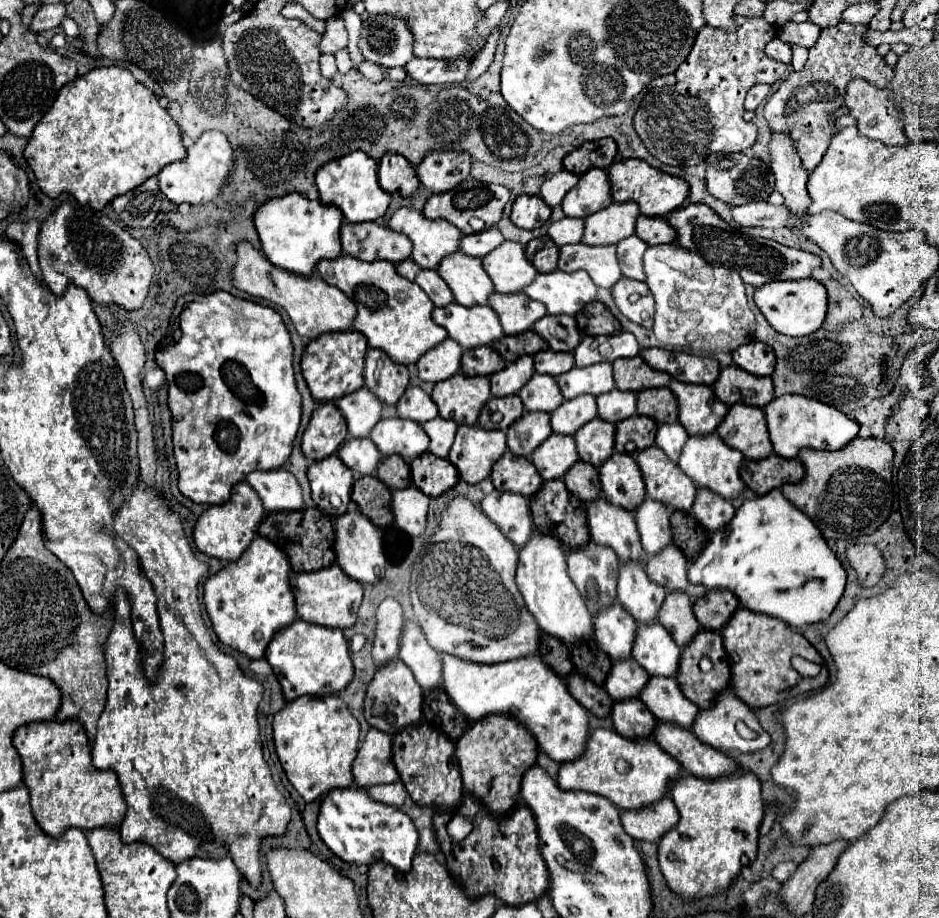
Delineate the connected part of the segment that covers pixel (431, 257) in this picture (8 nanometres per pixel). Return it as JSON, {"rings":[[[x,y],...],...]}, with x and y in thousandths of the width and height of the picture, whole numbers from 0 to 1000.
{"rings":[[[425,228],[414,247],[433,256],[440,265],[438,282],[450,293],[465,293],[470,282],[482,278],[489,271],[493,254],[476,241],[459,241],[442,228]]]}

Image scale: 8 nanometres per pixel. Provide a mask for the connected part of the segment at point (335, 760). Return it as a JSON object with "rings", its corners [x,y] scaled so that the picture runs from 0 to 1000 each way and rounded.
{"rings":[[[323,757],[306,766],[291,783],[291,805],[308,853],[327,875],[342,870],[355,859],[376,855],[374,831],[380,822],[382,788],[359,757]]]}

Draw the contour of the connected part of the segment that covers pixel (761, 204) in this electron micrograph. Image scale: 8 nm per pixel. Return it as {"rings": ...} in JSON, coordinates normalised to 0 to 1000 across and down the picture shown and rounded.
{"rings":[[[802,219],[789,225],[781,225],[778,232],[789,247],[830,249],[840,245],[840,228],[836,228],[834,223],[821,223],[817,219]]]}

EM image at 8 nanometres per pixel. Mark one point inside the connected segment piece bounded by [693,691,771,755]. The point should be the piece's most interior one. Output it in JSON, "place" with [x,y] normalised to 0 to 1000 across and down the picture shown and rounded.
{"place":[763,792]}

